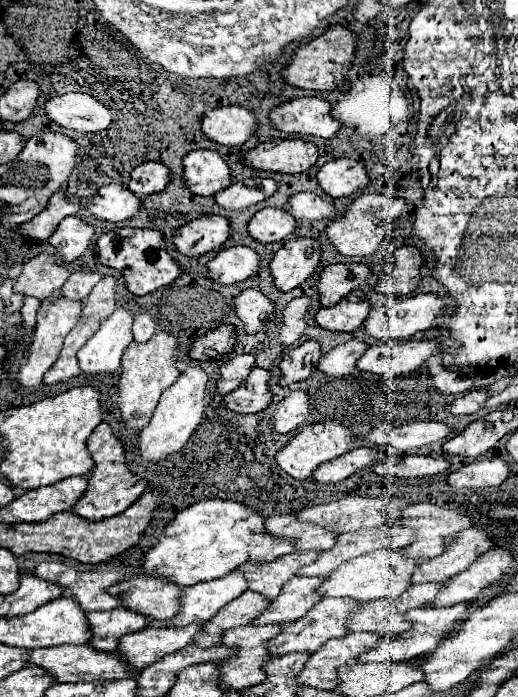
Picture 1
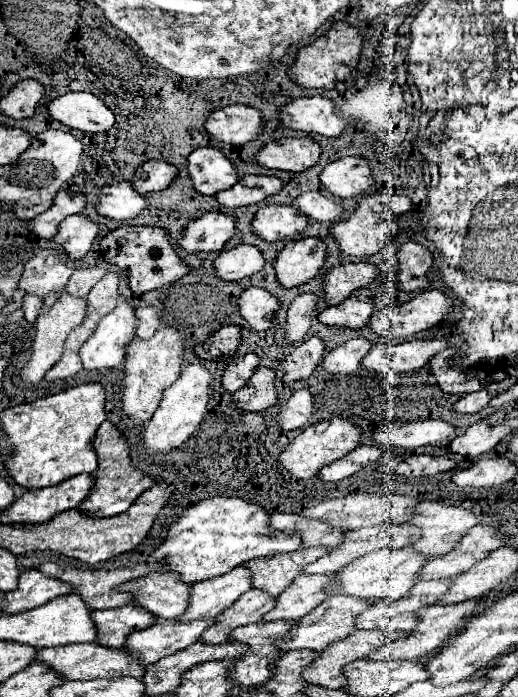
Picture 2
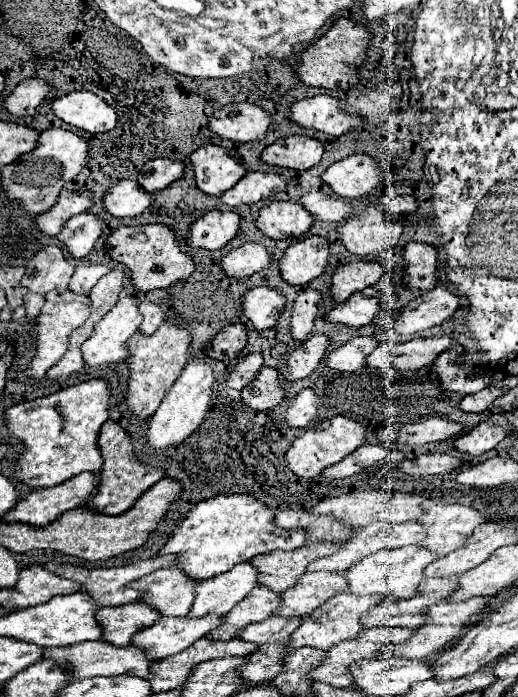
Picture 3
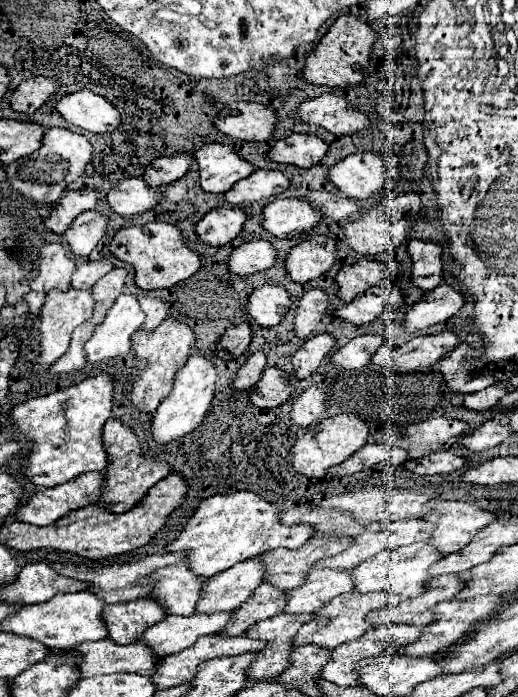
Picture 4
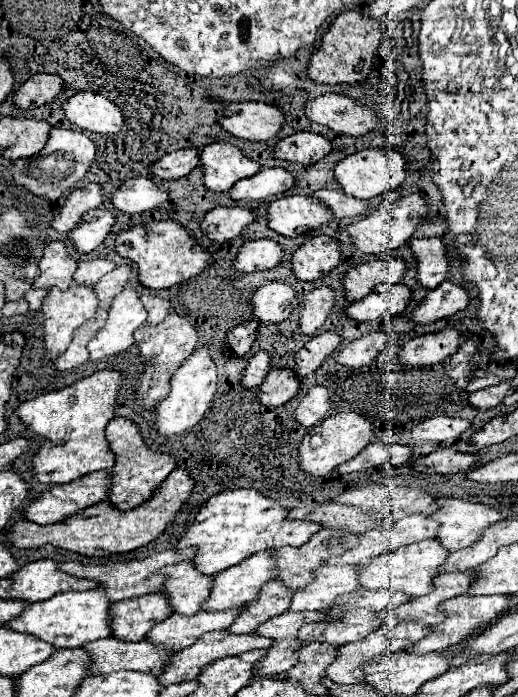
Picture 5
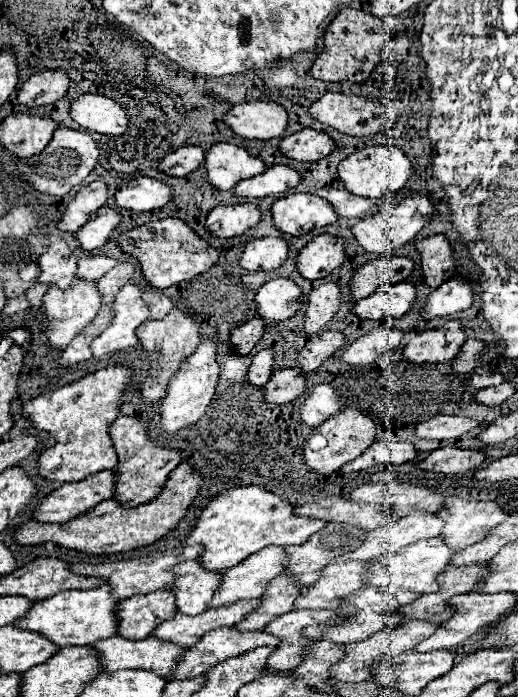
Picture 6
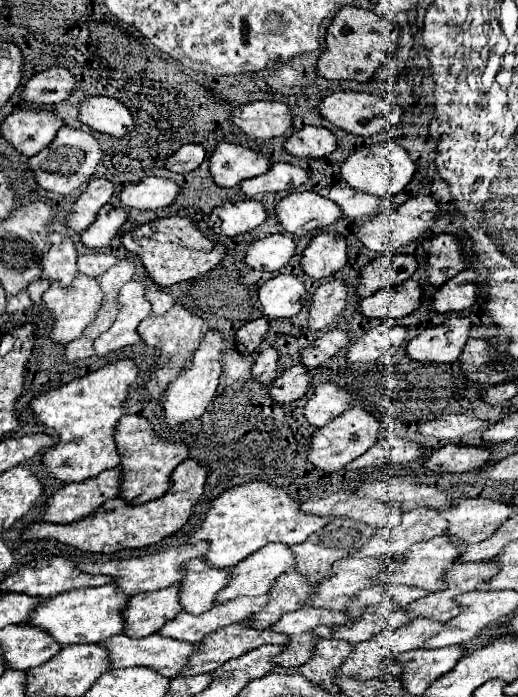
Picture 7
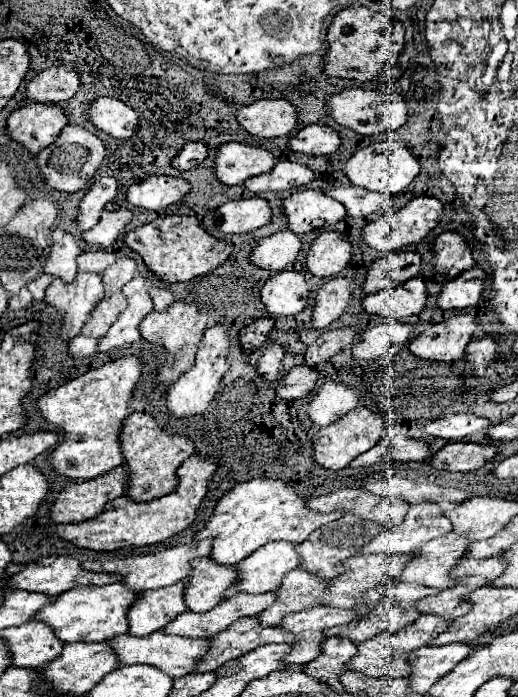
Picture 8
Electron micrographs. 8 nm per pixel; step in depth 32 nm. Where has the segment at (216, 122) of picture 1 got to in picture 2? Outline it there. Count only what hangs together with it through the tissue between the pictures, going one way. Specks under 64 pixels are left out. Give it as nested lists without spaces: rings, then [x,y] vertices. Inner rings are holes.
[[[232,104],[212,110],[204,122],[204,130],[224,144],[242,146],[262,134],[262,118],[256,108]]]

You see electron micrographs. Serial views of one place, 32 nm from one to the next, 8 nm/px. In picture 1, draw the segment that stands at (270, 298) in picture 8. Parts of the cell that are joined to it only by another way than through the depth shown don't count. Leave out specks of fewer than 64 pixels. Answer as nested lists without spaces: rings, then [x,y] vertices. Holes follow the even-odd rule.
[[[242,290],[234,298],[234,312],[244,322],[246,334],[256,334],[268,324],[268,318],[274,312],[274,302],[260,290]]]

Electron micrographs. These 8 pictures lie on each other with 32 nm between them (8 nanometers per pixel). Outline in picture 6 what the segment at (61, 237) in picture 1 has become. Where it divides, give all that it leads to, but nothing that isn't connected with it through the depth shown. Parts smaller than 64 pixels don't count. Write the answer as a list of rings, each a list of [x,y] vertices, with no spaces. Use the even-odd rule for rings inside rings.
[[[102,206],[88,218],[88,222],[78,232],[74,232],[74,238],[78,240],[82,250],[92,252],[94,248],[100,248],[108,242],[118,222],[120,222],[120,214],[116,210]]]

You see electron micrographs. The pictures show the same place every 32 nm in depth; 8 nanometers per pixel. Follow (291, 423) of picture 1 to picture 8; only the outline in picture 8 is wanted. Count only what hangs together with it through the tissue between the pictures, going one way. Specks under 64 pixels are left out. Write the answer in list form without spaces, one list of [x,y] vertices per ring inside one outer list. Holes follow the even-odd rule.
[[[326,382],[318,386],[314,398],[308,402],[308,418],[318,426],[332,424],[332,420],[338,420],[344,412],[362,404],[364,402],[354,388],[348,388],[342,382]]]

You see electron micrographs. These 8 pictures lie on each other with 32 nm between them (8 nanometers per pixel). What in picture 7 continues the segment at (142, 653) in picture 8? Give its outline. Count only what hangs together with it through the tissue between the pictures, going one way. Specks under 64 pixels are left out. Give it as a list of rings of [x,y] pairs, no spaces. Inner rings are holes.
[[[124,634],[112,636],[104,642],[100,642],[102,648],[108,650],[108,658],[110,658],[110,668],[130,668],[130,666],[146,666],[146,668],[154,668],[158,674],[166,676],[166,678],[176,678],[180,674],[180,668],[188,662],[188,656],[196,650],[196,644],[182,644],[178,640],[166,640],[164,636],[146,636],[140,640],[132,640]]]

